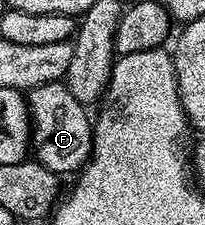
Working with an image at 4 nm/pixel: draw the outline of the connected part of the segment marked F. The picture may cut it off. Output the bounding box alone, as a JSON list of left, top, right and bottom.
[28,83,94,174]

